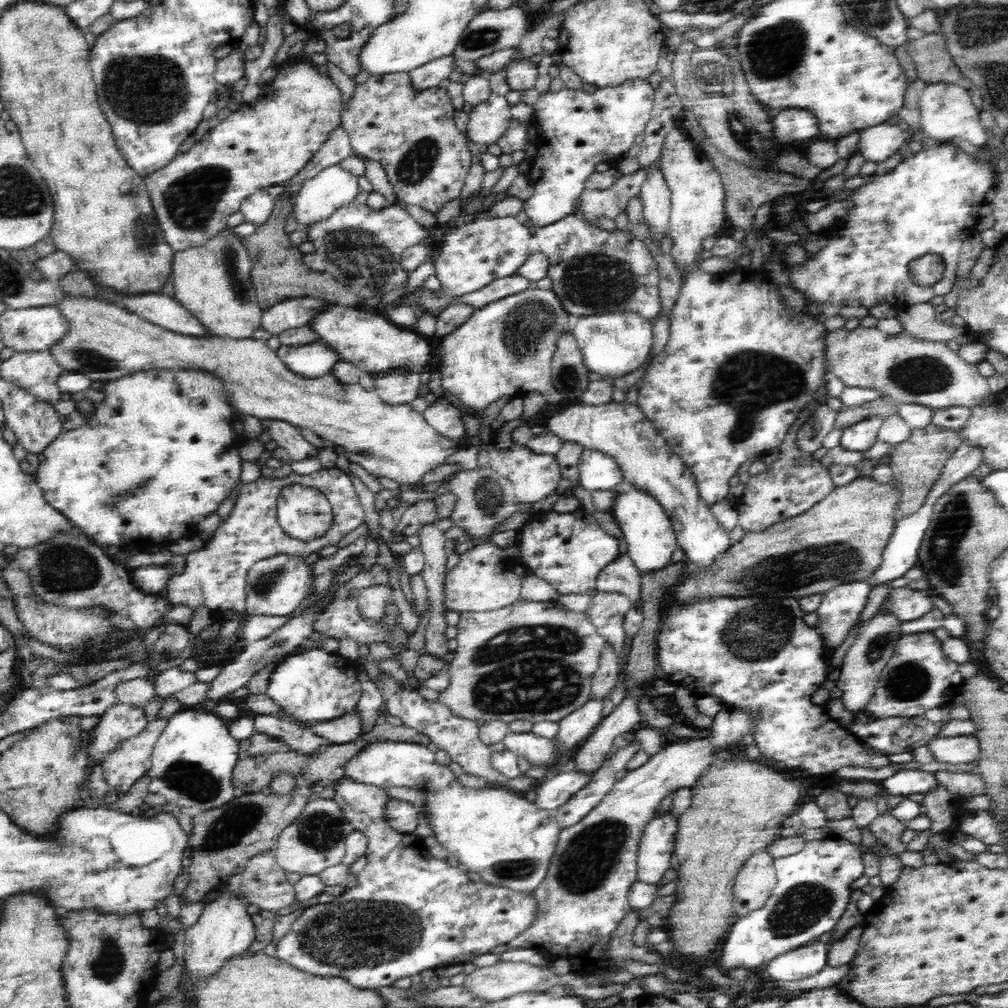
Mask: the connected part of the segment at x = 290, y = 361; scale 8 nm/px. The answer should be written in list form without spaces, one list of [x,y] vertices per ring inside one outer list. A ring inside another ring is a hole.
[[[322,339],[302,346],[284,346],[276,350],[288,370],[306,378],[318,378],[331,372],[339,354]]]

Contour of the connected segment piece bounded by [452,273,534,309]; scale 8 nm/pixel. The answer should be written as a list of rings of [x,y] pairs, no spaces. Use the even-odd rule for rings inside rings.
[[[514,273],[512,276],[496,279],[480,290],[462,294],[462,296],[454,298],[452,303],[466,303],[475,309],[479,309],[510,294],[518,294],[518,292],[531,288],[533,285],[534,283],[528,281],[524,275]]]

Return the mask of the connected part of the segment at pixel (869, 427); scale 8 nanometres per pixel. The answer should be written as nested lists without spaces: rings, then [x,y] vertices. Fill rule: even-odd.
[[[870,416],[860,423],[845,428],[840,438],[840,447],[846,450],[867,451],[877,441],[882,422],[882,417]]]

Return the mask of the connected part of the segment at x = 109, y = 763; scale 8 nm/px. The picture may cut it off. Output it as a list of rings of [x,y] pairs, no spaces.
[[[169,718],[150,722],[138,737],[122,742],[120,748],[108,752],[98,764],[110,789],[116,791],[119,797],[125,795],[134,782],[148,772],[155,742],[168,722]]]

